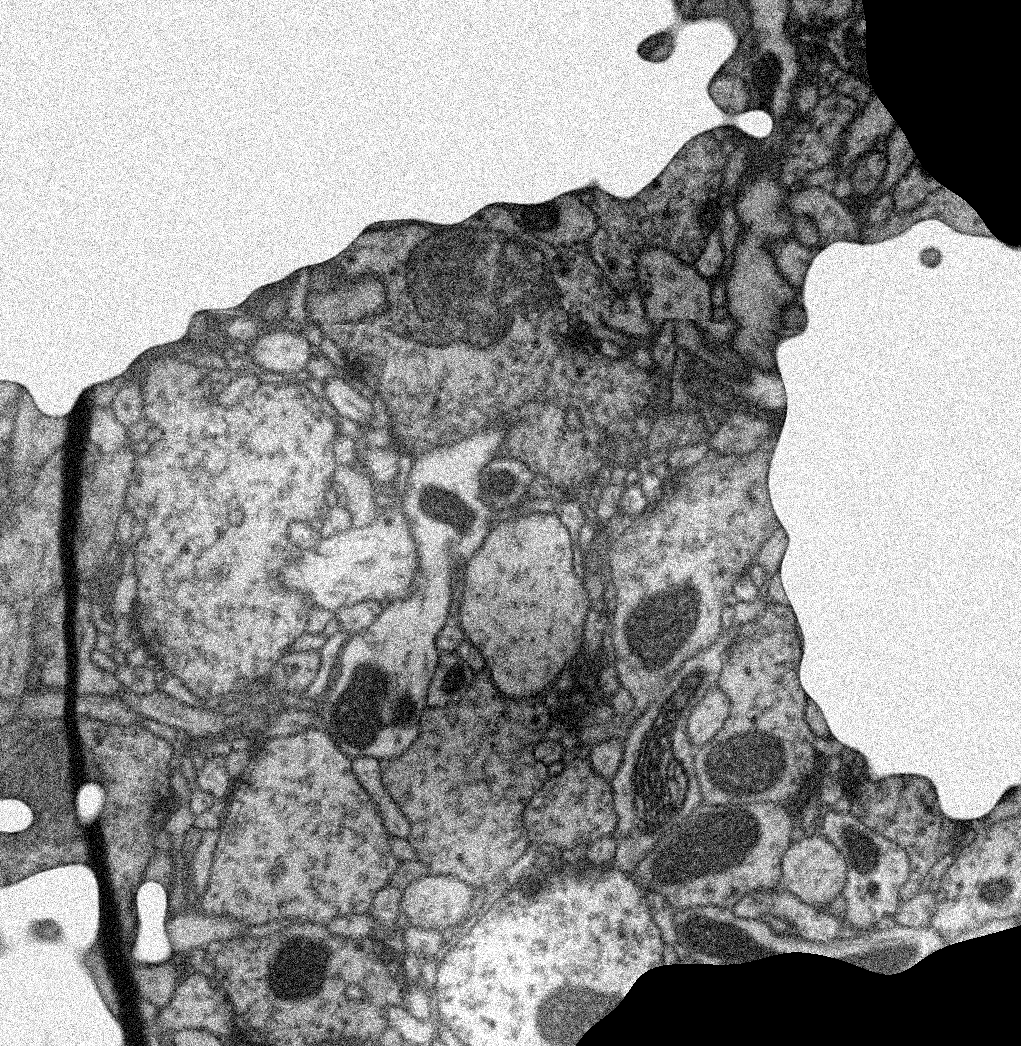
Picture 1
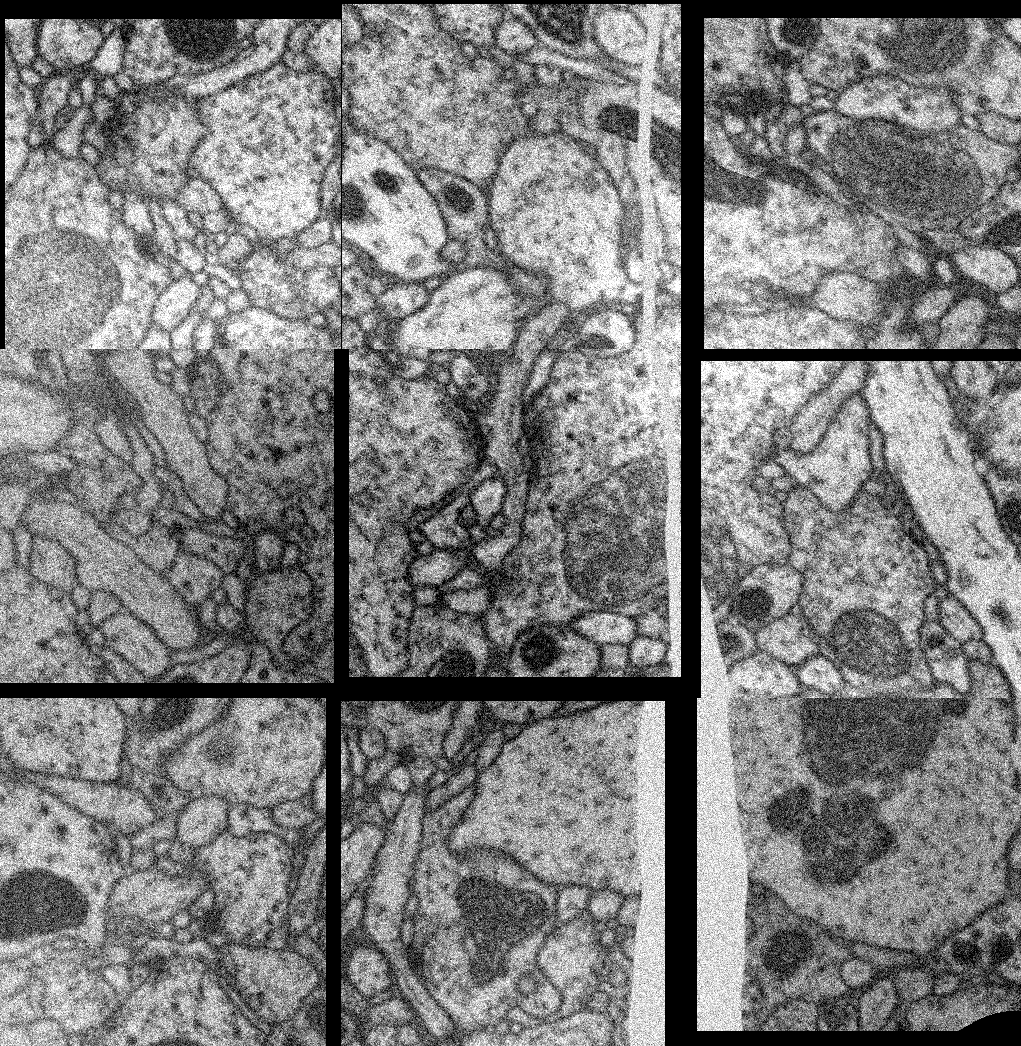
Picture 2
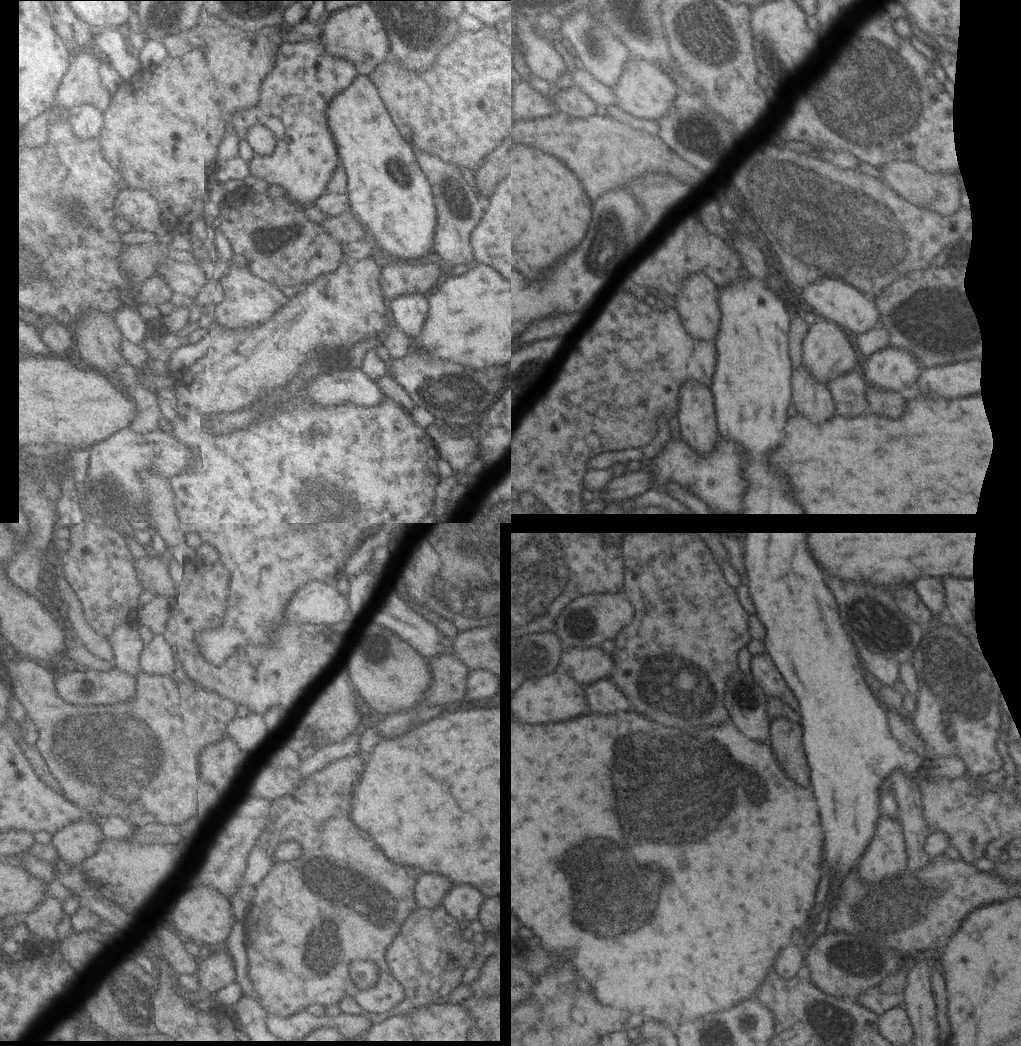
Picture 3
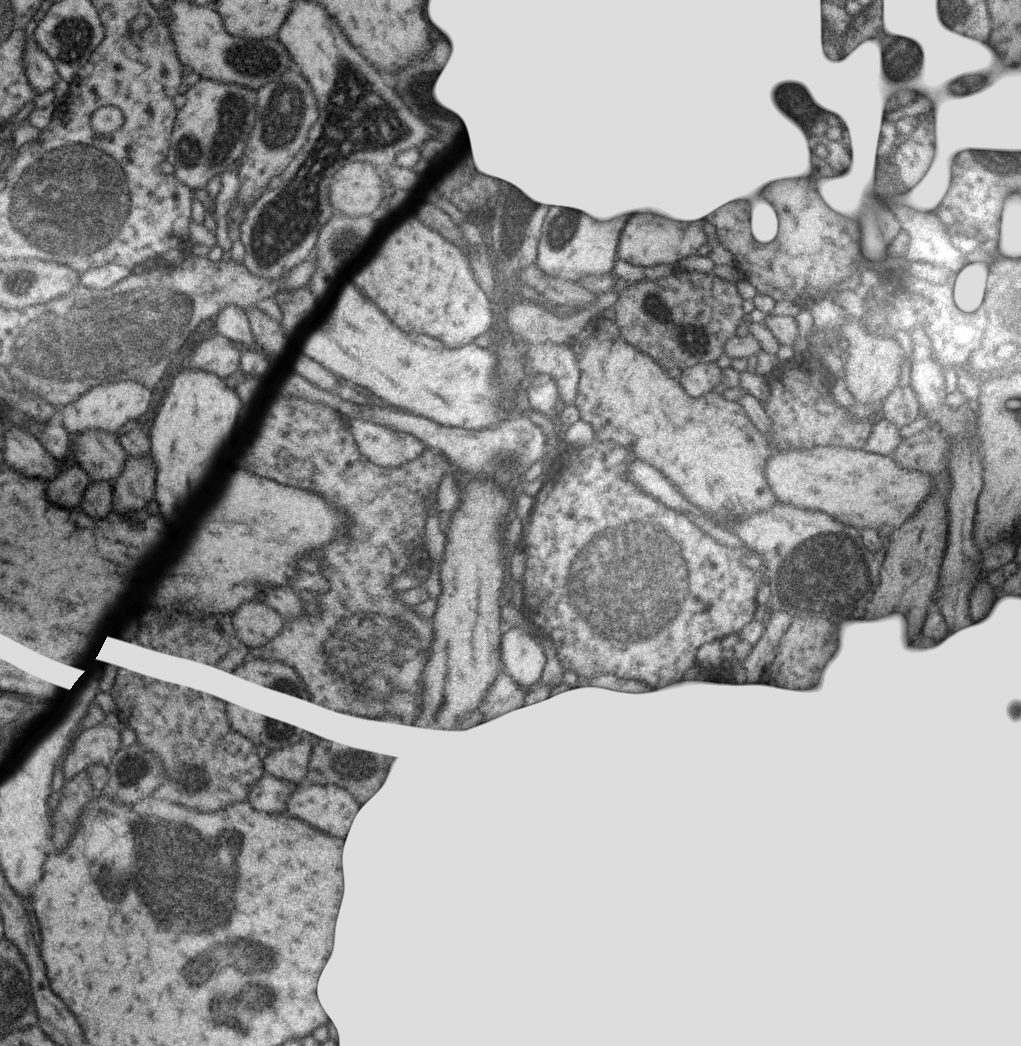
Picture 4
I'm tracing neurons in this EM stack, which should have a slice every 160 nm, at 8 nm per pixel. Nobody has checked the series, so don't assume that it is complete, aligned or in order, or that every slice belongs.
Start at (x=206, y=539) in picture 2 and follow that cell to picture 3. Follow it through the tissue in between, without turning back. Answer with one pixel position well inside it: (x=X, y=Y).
(x=155, y=575)

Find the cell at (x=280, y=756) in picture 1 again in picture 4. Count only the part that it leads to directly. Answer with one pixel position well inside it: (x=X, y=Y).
(x=667, y=226)

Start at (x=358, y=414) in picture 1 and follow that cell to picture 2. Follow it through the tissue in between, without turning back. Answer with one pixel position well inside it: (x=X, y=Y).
(x=488, y=498)

